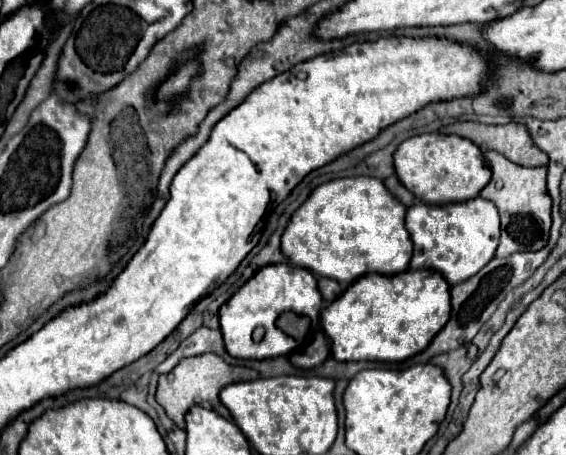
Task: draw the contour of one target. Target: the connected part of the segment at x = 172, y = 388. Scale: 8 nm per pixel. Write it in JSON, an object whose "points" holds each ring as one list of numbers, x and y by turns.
{"points":[[203,353,203,355,181,359,173,371,169,371,167,375,161,375,155,397,157,397,159,405,165,409,165,413,169,415,169,419,173,419,175,425,183,429,185,427,183,417,185,417,187,409,193,407,193,405,201,405,205,409,211,409,211,411,219,413,225,419,231,419,229,411,219,401,219,391,229,383,251,381,251,379,257,379,257,377,259,377,259,373,249,369,249,367,231,367,221,357,217,357,213,353]]}

